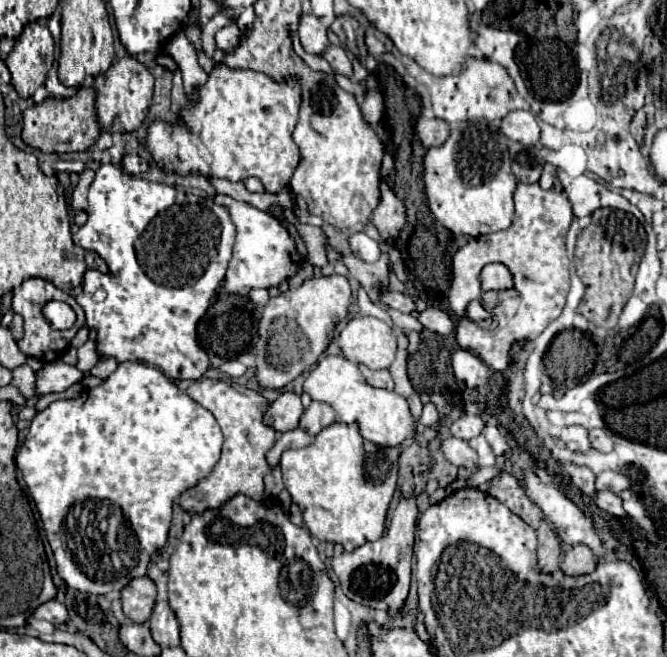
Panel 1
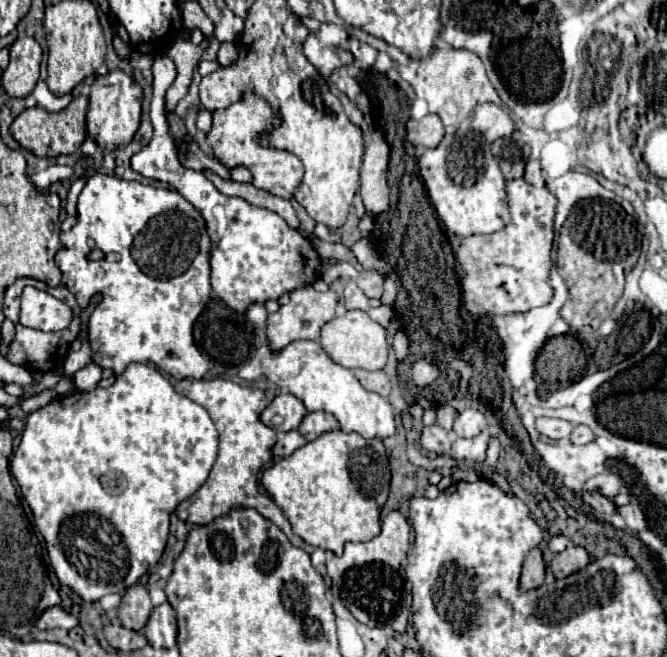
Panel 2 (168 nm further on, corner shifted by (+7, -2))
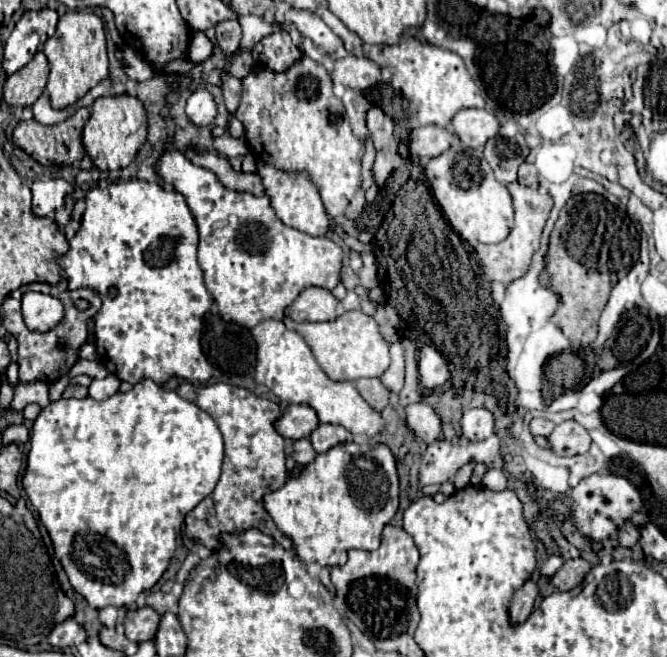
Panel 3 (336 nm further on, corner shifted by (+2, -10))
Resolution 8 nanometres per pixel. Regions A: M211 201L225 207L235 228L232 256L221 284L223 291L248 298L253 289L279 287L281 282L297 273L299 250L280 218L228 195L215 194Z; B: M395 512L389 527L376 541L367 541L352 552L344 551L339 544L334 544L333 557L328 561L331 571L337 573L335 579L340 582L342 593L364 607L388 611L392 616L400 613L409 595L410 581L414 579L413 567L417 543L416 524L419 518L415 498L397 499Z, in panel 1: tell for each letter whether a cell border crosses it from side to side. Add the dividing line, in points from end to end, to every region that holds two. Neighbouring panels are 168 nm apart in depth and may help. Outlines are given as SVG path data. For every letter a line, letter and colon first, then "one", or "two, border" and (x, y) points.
A: one
B: one

